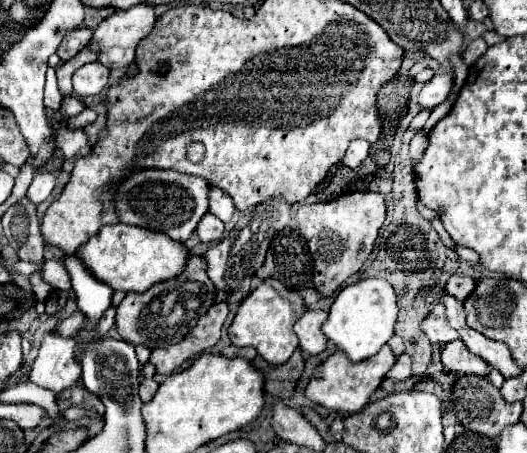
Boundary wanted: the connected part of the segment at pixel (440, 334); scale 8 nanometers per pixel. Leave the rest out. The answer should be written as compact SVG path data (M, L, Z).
M437 304L433 308L433 312L425 318L423 322L423 332L427 334L427 338L433 342L433 344L447 344L451 340L457 340L459 334L457 330L453 330L445 318L445 306Z

